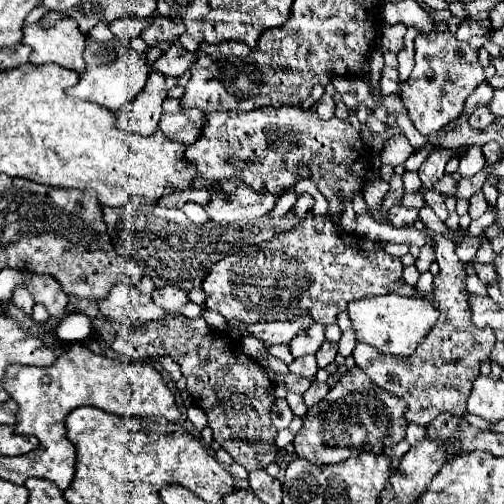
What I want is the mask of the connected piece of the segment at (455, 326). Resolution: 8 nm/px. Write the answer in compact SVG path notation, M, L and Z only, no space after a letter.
M431 231L431 239L435 241L435 259L441 267L441 275L435 277L435 293L431 299L433 307L439 311L435 327L417 345L415 353L407 357L384 354L366 343L357 344L353 351L355 363L365 369L373 383L407 403L405 419L415 425L429 425L441 413L461 417L467 411L467 399L471 395L473 381L479 375L479 367L489 359L495 345L495 335L491 329L477 329L471 323L463 283L465 263L461 263L455 255L455 243L445 233L435 231Z

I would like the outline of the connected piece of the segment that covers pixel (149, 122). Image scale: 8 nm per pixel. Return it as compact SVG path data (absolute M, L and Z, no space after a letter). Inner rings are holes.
M151 73L145 89L135 97L135 101L119 111L119 127L139 135L153 135L161 119L161 103L165 95L165 77L161 73Z

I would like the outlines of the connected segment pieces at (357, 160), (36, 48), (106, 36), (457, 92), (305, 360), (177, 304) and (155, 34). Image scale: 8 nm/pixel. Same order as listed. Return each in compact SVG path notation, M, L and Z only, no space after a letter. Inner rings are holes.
M299 105L285 107L263 107L249 113L209 113L209 125L205 125L205 133L187 147L185 161L193 161L197 165L197 177L209 181L235 179L237 183L249 185L253 191L275 193L281 195L289 187L293 187L299 179L299 169L309 169L309 179L317 185L321 195L329 201L327 217L335 217L345 209L345 201L353 201L353 195L365 187L365 173L373 165L373 155L363 143L359 131L351 127L349 121L339 117L331 117L329 121L319 119L313 109L301 109Z
M61 19L53 27L41 27L39 23L27 25L23 31L23 43L33 49L31 63L45 65L57 63L79 75L85 75L85 35L71 19Z
M99 22L91 31L89 31L88 35L93 37L98 41L110 41L114 38L114 35L111 32L105 32L105 29L109 28L109 24L107 22Z
M449 29L419 33L415 37L415 67L411 77L401 85L401 99L415 129L423 135L435 135L443 125L461 115L465 99L483 81L485 71L479 65L477 49L457 41Z
M299 357L295 359L291 365L289 365L289 371L291 373L297 373L297 375L303 375L303 377L309 377L313 379L315 373L317 373L317 363L315 363L315 357Z
M157 287L153 291L153 301L167 311L181 311L189 303L189 293L177 287Z
M157 15L157 17L153 19L151 27L145 29L141 37L143 37L143 41L145 41L147 45L153 47L159 41L174 42L185 31L186 27L180 18Z

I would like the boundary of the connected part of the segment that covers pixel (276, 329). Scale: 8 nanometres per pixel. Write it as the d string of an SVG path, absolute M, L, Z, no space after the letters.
M299 317L297 321L269 321L269 323L255 323L255 325L247 325L247 331L263 341L265 345L287 345L301 329L307 329L313 323L311 317Z

